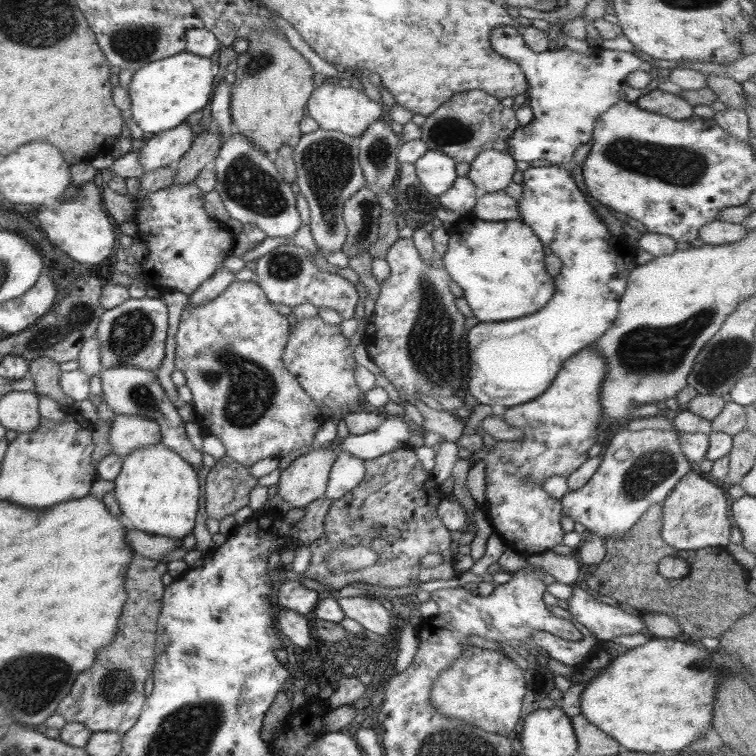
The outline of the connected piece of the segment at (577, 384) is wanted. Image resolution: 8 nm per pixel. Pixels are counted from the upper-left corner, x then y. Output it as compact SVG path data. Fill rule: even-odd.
M593 347L579 350L562 363L552 385L538 398L505 410L504 420L515 430L524 431L522 440L512 443L498 440L494 449L485 447L473 453L476 461L470 464L486 463L484 508L507 548L529 557L563 544L561 500L548 496L544 483L551 476L568 478L589 458L587 452L596 444L602 424L601 389L608 369L605 356ZM523 476L529 478L523 480Z

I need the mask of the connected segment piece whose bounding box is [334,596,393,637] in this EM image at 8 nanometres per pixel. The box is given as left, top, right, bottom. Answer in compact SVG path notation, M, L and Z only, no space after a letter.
M337 596L334 599L342 607L346 618L356 620L366 630L383 637L390 632L393 624L391 611L380 604L380 599L362 596L354 598Z

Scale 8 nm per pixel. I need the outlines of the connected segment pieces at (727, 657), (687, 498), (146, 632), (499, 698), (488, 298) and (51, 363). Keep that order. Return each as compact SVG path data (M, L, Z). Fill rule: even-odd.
M651 638L648 642L645 642L642 646L637 646L636 648L632 648L626 650L625 652L621 651L622 654L617 656L618 660L614 662L614 664L610 664L608 666L608 670L602 674L602 676L598 676L594 682L592 679L587 682L590 686L587 686L583 693L581 694L581 714L584 718L588 719L592 724L596 724L600 730L604 730L606 734L610 734L614 740L618 740L624 748L628 749L628 751L648 753L648 754L679 754L684 751L684 748L688 746L688 744L692 744L694 740L698 740L698 738L702 738L704 734L707 734L710 730L713 729L712 726L712 715L714 715L714 704L716 702L716 692L717 686L721 684L723 678L727 676L739 676L739 678L746 679L746 681L750 681L749 670L746 670L746 666L742 662L742 659L734 653L730 651L716 649L712 650L703 646L695 646L689 644L688 642L681 642L677 639L658 639Z
M694 471L680 478L671 493L661 502L661 536L666 544L676 550L700 552L705 546L726 546L731 531L728 519L728 497L722 488L714 485Z
M135 553L131 567L128 569L125 587L128 593L122 614L118 621L118 630L110 646L97 651L92 670L81 672L72 685L70 694L64 697L57 706L57 714L66 719L66 723L79 723L94 732L120 732L123 736L136 725L147 699L144 695L146 678L153 673L155 665L155 630L163 607L165 585L162 576L167 572L165 561L156 561Z
M472 646L466 652L463 652L446 670L440 673L431 692L431 703L438 709L440 716L446 718L462 719L462 722L470 726L480 726L484 732L496 732L502 736L510 737L510 732L517 727L518 719L522 710L522 698L526 694L526 685L524 683L524 671L512 661L504 652L491 649L482 649Z
M468 215L458 220L450 230L448 250L439 259L441 267L464 292L465 301L480 322L512 320L536 314L538 310L542 310L542 306L550 302L554 294L554 280L552 276L548 276L544 266L544 246L536 238L536 234L520 219L485 221Z
M43 356L35 358L29 363L28 376L36 382L40 395L49 396L56 399L62 406L72 406L74 400L71 399L60 386L60 363L54 359Z

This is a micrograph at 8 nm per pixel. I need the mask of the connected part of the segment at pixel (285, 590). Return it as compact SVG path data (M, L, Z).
M282 580L276 585L275 602L278 608L295 610L305 615L319 603L318 591L305 587L300 581Z

